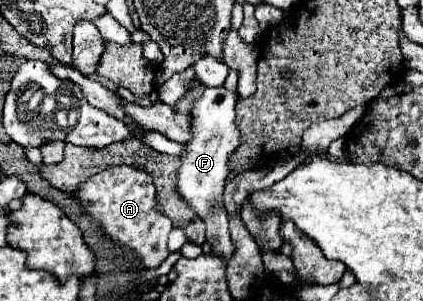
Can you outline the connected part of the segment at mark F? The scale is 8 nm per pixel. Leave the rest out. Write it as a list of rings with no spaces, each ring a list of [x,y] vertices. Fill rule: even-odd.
[[[205,87],[203,95],[191,105],[191,111],[189,111],[189,115],[191,115],[191,125],[189,125],[191,139],[185,143],[185,151],[181,155],[181,167],[177,171],[179,195],[195,211],[195,215],[199,219],[203,219],[203,223],[207,227],[205,229],[205,241],[211,243],[211,251],[217,257],[221,257],[225,263],[233,257],[233,251],[235,251],[231,235],[229,235],[229,215],[227,215],[227,209],[223,205],[223,189],[225,189],[225,181],[231,173],[231,167],[229,167],[231,155],[239,147],[239,127],[235,123],[235,103],[237,101],[239,101],[237,89],[231,91],[231,89],[225,89],[225,87]]]

